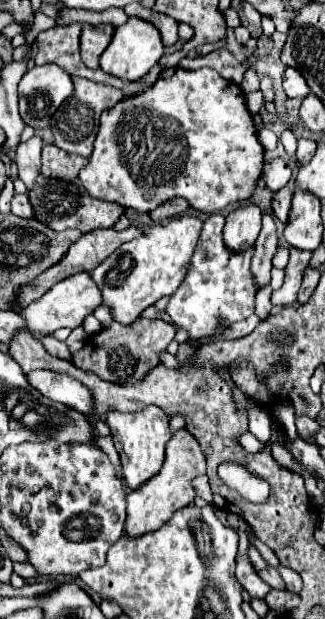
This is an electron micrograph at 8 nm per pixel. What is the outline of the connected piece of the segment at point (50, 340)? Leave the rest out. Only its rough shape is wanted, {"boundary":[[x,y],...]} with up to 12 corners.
{"boundary":[[53,336],[41,340],[51,356],[71,360],[71,352],[65,342]]}

